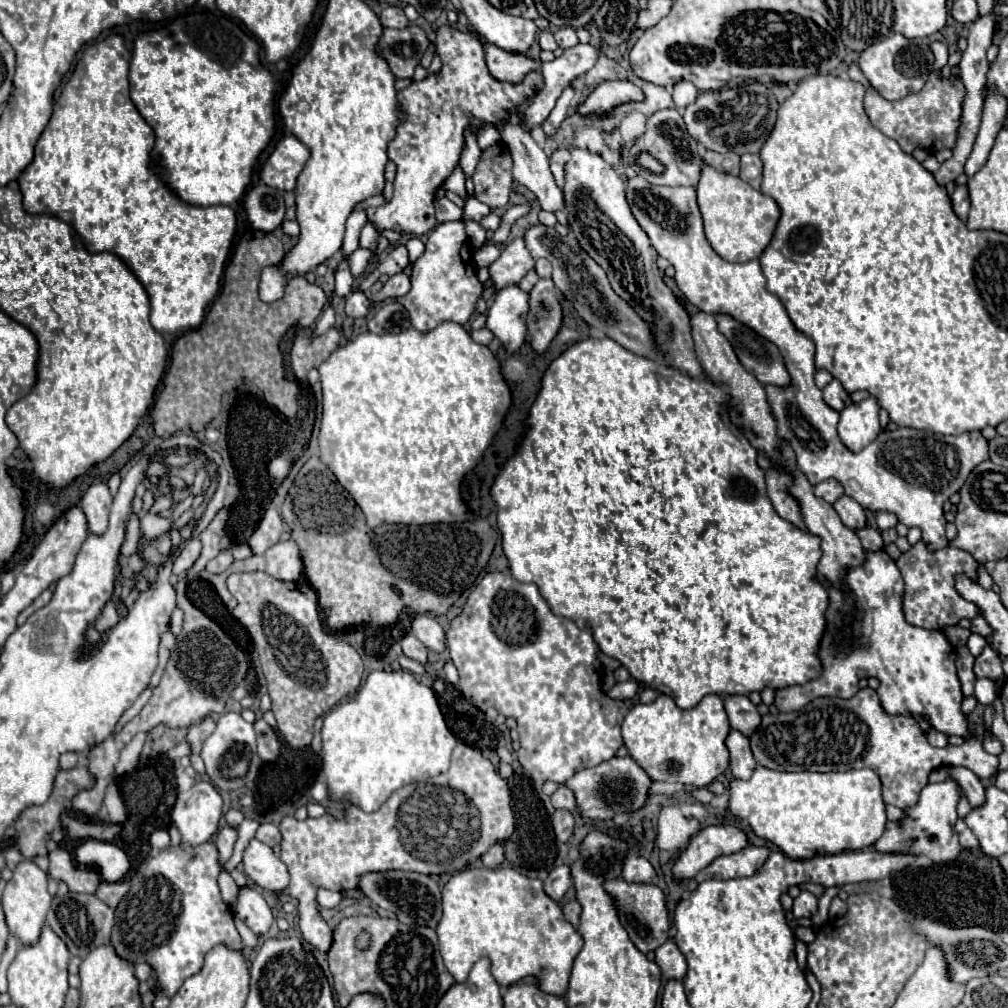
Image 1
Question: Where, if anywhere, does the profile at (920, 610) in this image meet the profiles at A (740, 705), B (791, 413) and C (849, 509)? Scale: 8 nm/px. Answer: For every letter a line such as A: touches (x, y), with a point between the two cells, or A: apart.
A: apart
B: touches (930, 547)
C: apart

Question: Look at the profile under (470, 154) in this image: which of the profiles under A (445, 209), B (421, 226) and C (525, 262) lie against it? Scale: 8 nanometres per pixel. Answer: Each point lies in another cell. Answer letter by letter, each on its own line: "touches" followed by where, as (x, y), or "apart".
A: apart
B: touches (464, 144)
C: apart

